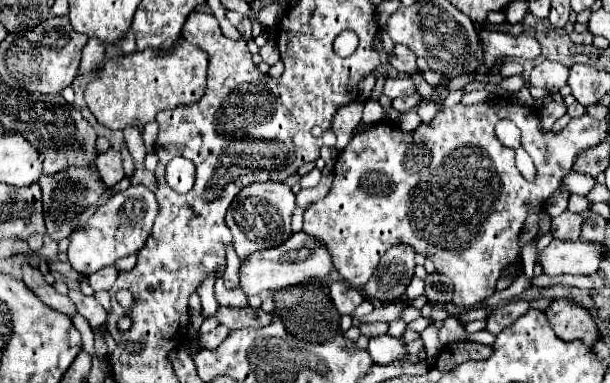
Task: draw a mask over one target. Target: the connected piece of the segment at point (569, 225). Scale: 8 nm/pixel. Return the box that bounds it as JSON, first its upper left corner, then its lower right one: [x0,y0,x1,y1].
[551,210,583,238]

